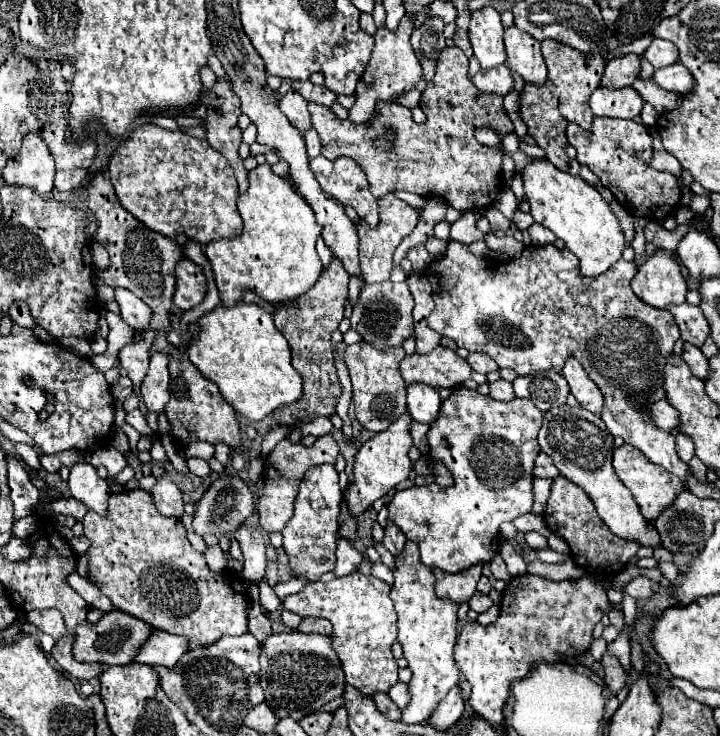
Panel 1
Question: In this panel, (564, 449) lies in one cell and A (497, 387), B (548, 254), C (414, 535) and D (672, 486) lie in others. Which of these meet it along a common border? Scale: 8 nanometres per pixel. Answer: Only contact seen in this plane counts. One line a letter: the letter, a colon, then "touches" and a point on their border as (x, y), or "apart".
A: apart
B: touches (606, 426)
C: touches (538, 432)
D: touches (628, 488)

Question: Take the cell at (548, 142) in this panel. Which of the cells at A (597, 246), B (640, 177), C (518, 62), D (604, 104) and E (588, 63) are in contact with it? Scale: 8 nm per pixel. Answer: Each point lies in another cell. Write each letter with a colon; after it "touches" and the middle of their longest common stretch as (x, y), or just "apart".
A: touches (580, 177)
B: touches (596, 177)
C: touches (535, 85)
D: apart
E: touches (558, 101)

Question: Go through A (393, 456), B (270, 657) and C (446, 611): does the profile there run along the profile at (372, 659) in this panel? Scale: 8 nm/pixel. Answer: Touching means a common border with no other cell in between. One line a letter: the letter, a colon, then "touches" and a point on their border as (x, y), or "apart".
A: apart
B: touches (338, 658)
C: touches (395, 612)

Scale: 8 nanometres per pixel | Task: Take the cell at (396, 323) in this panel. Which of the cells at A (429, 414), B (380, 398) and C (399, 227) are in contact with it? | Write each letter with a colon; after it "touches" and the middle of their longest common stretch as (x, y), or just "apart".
A: apart
B: touches (381, 348)
C: touches (377, 282)

